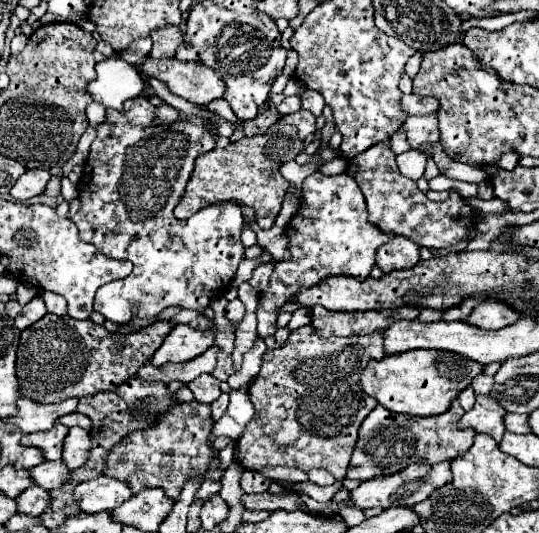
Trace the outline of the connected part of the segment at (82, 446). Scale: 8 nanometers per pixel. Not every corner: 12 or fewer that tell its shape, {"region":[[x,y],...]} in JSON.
{"region":[[69,428],[61,460],[69,470],[85,464],[89,432]]}

